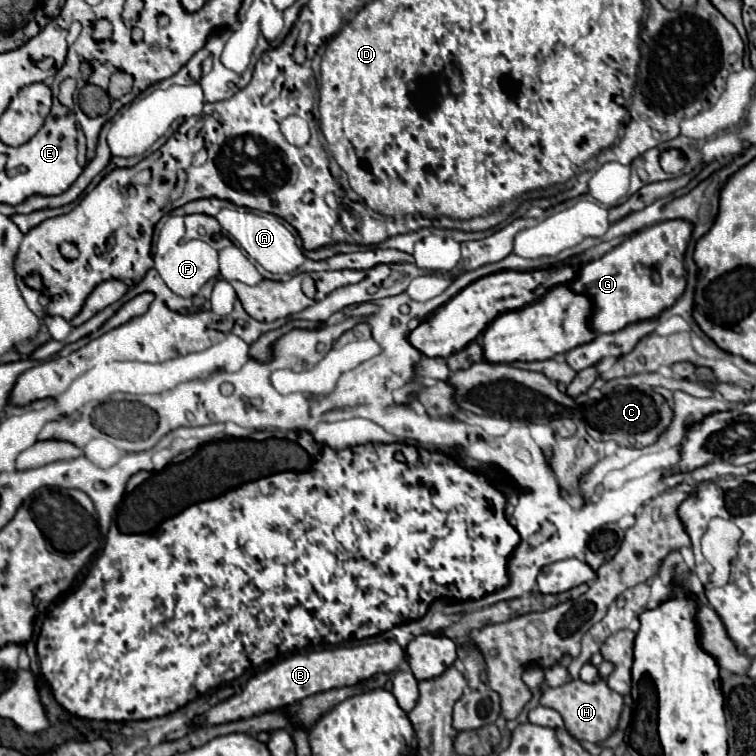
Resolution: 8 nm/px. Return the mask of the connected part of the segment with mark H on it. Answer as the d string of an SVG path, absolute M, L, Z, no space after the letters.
M603 660L599 666L599 672L603 678L595 684L587 684L583 680L571 680L569 684L563 684L557 688L547 686L541 694L541 706L557 710L565 722L565 730L579 742L581 740L587 740L587 742L605 740L617 728L619 716L623 710L623 696L619 696L607 686L607 676L613 672L613 664Z

